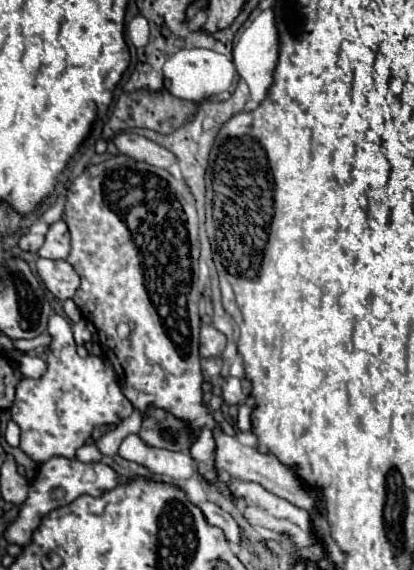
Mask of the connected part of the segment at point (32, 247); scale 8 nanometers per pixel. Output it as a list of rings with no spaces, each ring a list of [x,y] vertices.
[[[22,234],[18,240],[18,246],[26,252],[38,252],[42,244],[44,244],[44,236],[38,236],[38,234]]]

